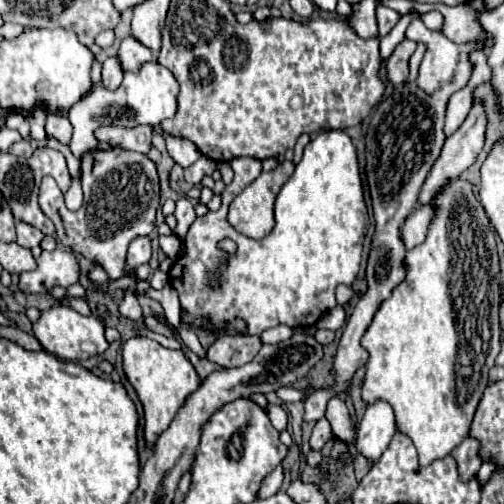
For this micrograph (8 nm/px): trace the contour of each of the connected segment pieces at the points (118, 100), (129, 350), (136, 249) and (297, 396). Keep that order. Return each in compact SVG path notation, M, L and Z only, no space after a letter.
M155 60L143 64L139 72L125 72L121 86L115 90L103 88L103 84L93 84L91 90L69 110L69 122L75 128L71 140L73 156L81 158L85 152L97 148L99 142L95 138L95 130L99 126L107 124L115 124L121 128L135 128L139 124L157 126L161 120L173 118L177 110L177 94L179 94L179 84L175 76Z
M137 336L137 338L131 338L125 342L123 370L143 404L143 410L145 410L143 436L145 436L147 448L151 450L151 444L155 444L155 436L159 436L159 432L163 432L163 428L167 428L167 424L171 424L171 420L175 418L175 412L179 412L179 408L183 408L183 400L187 400L187 396L191 396L191 392L195 392L195 388L199 388L201 380L199 380L193 364L187 362L187 358L183 356L181 350L167 350L145 336Z
M137 236L131 244L129 244L129 252L127 252L127 268L137 268L139 264L145 264L151 258L151 240L149 236Z
M279 388L279 390L277 390L277 396L279 396L283 402L301 402L301 400L305 400L309 394L303 392L303 390L295 390L295 388Z

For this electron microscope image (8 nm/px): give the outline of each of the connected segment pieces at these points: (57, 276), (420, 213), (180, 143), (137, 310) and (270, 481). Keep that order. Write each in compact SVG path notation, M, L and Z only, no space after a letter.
M55 248L53 252L41 252L37 268L19 274L19 290L23 294L47 294L55 286L71 286L79 282L81 268L73 252Z
M423 206L423 208L417 208L403 224L401 228L401 238L403 238L403 244L407 248L413 248L417 244L421 244L425 240L425 234L427 234L427 226L431 222L431 216L433 216L433 210L431 206Z
M165 136L165 142L167 142L167 150L169 150L171 158L173 158L179 166L183 166L183 168L191 166L191 164L193 164L195 160L199 160L199 156L201 156L201 152L197 150L197 146L195 146L193 142L185 140L185 138Z
M135 288L125 290L125 296L119 302L119 312L127 318L133 318L133 320L141 316L141 306L139 306L139 300L135 296Z
M277 466L277 468L275 468L275 470L263 480L263 486L261 486L259 498L269 498L269 496L273 496L273 494L279 490L281 482L283 482L283 468Z

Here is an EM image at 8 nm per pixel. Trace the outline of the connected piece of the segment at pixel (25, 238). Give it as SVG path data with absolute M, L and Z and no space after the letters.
M17 222L15 228L17 228L17 240L15 240L15 242L17 242L19 246L23 246L23 248L35 248L35 246L39 246L39 242L43 240L43 232L37 230L37 228L31 226L31 224Z

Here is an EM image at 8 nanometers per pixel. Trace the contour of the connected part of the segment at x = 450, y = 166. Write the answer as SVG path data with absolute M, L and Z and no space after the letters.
M475 98L475 100L473 100L473 106L471 106L471 112L469 112L469 116L465 118L465 122L457 128L455 134L451 134L451 136L445 140L445 146L443 146L443 150L441 150L441 156L437 158L435 166L431 168L427 180L425 180L423 188L421 188L421 194L419 194L419 202L421 202L421 204L429 204L431 198L433 198L449 180L457 178L461 172L465 172L465 170L477 160L477 156L481 154L481 150L483 150L483 146L485 146L485 130L487 130L487 114L485 114L485 110L483 110L481 98Z

